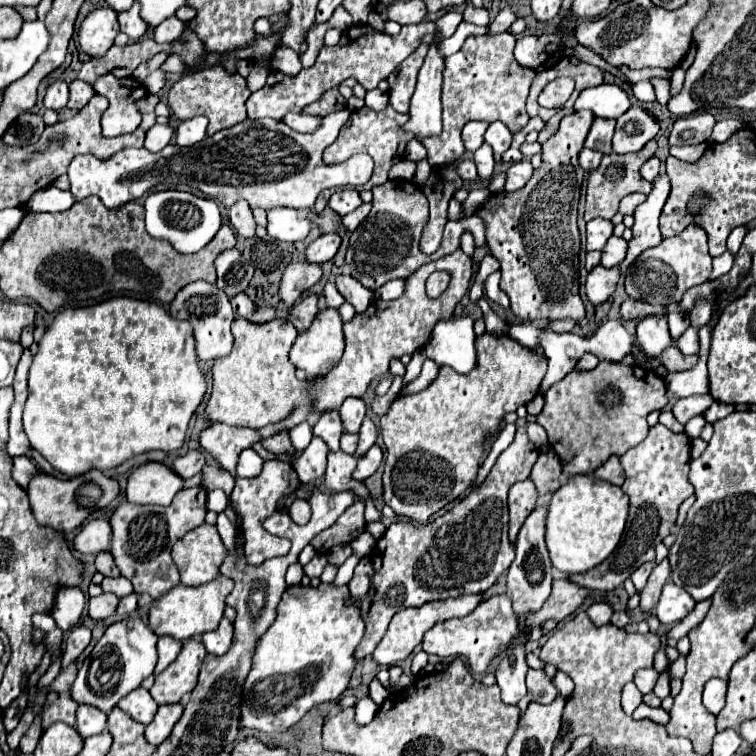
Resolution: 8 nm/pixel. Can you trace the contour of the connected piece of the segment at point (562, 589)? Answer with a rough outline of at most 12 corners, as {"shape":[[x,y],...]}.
{"shape":[[567,579],[531,617],[531,629],[545,619],[563,621],[583,605],[587,589]]}

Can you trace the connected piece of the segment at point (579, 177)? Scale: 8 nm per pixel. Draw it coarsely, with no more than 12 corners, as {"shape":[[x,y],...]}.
{"shape":[[591,111],[561,119],[527,185],[473,215],[511,311],[585,315],[577,161]]}

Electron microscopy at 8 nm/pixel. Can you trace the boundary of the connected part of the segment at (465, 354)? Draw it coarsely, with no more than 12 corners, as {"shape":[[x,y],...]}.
{"shape":[[473,319],[439,321],[423,351],[459,373],[475,367]]}

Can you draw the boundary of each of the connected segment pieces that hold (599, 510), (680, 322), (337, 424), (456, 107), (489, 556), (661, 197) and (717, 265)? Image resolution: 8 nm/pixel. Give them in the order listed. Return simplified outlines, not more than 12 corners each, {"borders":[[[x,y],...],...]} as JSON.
{"borders":[[[573,475],[549,501],[555,569],[585,573],[621,541],[629,497]],[[677,307],[669,311],[669,329],[679,339],[689,327],[689,317]],[[325,413],[313,427],[331,451],[339,451],[343,423]],[[511,33],[467,37],[445,59],[431,165],[457,161],[467,121],[529,121],[533,69]],[[527,425],[481,487],[427,525],[395,521],[357,605],[373,653],[399,609],[483,593],[515,557],[507,491]],[[655,177],[647,199],[633,213],[633,239],[623,271],[639,253],[661,243],[659,215],[669,177]],[[729,251],[723,257],[713,259],[713,271],[709,281],[729,273],[733,257]]]}

